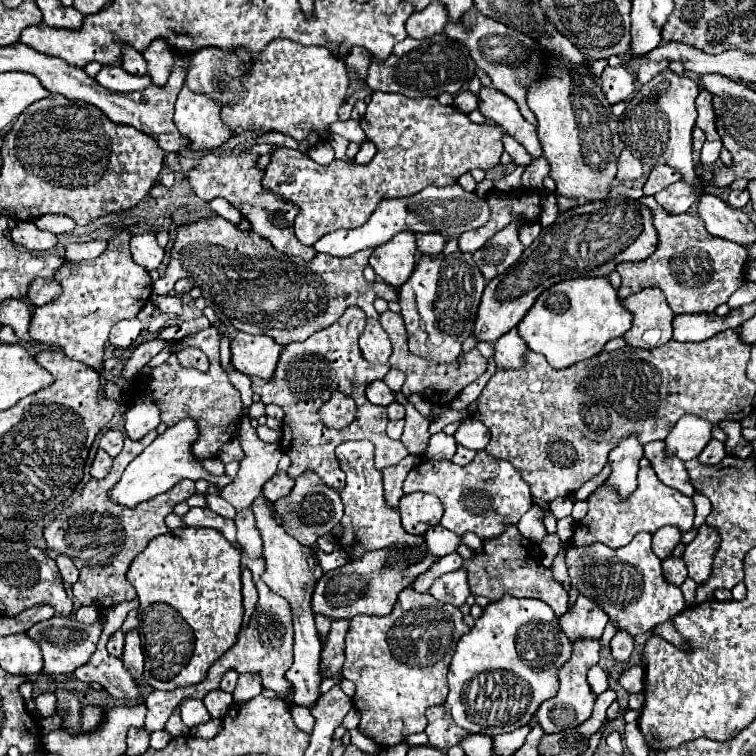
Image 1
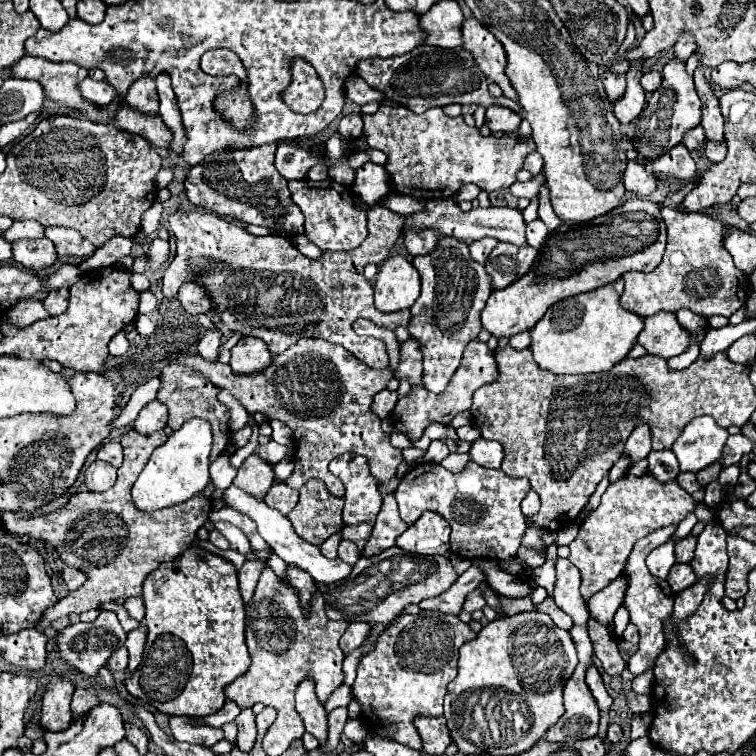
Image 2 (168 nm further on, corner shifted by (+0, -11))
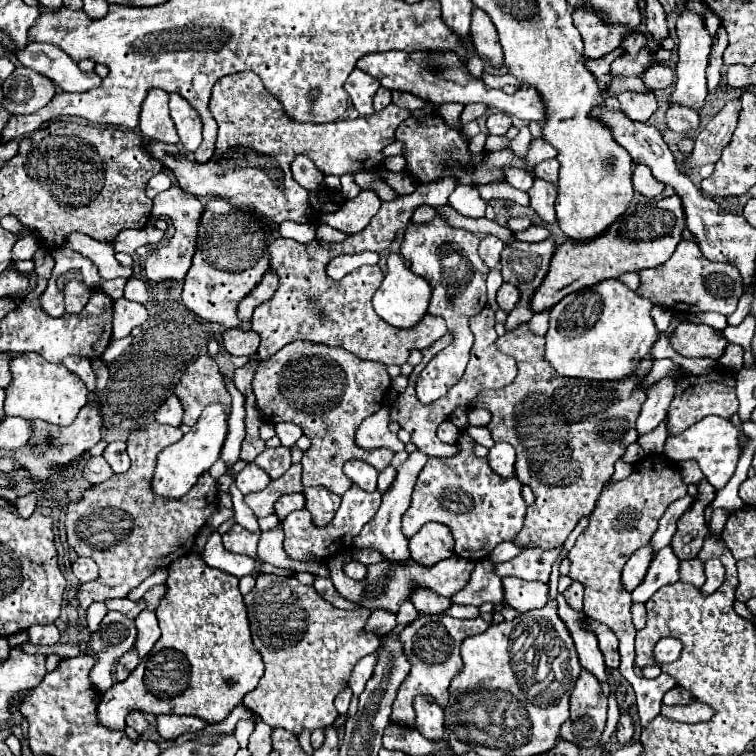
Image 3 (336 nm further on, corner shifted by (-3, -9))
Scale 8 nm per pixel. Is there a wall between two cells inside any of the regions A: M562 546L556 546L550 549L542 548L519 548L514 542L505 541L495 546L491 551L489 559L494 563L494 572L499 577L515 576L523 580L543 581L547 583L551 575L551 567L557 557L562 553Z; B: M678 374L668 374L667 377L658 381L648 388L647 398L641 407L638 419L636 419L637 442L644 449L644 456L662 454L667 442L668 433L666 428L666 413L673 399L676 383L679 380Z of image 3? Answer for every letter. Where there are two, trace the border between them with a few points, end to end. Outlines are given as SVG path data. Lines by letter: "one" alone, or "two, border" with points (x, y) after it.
A: two, border (522, 548), (515, 556), (494, 564)
B: two, border (665, 420), (648, 432), (638, 436)

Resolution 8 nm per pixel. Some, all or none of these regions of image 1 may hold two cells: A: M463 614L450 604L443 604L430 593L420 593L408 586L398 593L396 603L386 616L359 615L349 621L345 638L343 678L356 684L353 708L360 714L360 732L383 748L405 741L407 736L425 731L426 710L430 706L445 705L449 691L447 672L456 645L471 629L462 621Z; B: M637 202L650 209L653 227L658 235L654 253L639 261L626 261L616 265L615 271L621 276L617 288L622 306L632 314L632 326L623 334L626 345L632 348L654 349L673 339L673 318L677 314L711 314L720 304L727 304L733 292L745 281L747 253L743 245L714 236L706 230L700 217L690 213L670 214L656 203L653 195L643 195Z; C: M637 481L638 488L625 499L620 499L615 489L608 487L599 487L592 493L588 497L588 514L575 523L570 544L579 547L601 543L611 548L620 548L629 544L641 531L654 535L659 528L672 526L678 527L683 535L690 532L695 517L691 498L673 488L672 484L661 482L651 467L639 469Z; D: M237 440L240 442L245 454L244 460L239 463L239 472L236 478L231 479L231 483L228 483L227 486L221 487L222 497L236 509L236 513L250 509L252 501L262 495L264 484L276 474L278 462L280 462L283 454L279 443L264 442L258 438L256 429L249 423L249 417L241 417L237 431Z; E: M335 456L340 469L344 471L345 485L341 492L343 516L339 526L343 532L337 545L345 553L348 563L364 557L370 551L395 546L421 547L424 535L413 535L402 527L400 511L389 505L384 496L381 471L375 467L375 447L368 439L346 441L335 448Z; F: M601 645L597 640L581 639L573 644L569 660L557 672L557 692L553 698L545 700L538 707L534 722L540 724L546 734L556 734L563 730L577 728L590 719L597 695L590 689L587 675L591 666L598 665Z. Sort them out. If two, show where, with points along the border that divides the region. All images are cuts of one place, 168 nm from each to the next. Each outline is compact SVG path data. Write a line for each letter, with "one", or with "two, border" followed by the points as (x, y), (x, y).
A: one
B: two, border (621, 299), (644, 287), (656, 287), (663, 293), (674, 314)
C: one
D: one
E: one
F: one

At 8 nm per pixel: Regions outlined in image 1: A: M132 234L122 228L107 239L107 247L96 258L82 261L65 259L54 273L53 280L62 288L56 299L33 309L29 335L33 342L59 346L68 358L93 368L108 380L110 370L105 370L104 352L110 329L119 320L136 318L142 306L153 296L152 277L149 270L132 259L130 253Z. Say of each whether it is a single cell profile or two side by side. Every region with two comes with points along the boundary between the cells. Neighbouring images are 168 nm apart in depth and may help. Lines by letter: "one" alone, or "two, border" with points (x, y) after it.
A: one

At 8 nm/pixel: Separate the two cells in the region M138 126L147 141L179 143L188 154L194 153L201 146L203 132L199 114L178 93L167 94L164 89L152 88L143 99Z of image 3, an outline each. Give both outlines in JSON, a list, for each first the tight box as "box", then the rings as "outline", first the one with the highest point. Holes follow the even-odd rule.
[{"box":[138,88,179,143],"outline":[[[152,88],[143,99],[138,126],[147,141],[179,143],[168,102],[169,94],[160,88]]]},{"box":[168,93,203,154],"outline":[[[178,93],[169,94],[168,107],[170,109],[170,117],[177,130],[177,136],[179,136],[180,146],[188,154],[194,153],[201,146],[203,138],[199,114]]]}]

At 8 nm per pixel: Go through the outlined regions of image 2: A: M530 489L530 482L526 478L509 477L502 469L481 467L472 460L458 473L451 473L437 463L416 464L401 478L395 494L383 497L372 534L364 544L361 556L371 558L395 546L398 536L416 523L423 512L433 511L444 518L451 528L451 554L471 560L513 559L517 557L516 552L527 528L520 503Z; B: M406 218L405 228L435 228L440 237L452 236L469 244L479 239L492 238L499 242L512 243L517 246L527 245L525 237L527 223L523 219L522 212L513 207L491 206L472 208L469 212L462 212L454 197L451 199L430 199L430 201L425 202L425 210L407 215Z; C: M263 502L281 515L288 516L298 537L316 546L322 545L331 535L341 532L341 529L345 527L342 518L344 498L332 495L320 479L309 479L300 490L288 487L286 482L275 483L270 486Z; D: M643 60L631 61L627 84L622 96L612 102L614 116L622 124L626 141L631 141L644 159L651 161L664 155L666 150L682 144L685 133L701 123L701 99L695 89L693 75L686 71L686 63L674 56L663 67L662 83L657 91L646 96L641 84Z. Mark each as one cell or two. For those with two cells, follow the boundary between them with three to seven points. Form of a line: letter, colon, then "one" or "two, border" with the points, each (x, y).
A: two, border (395, 494), (394, 498), (397, 504), (398, 515), (409, 525)
B: one
C: two, border (299, 490), (297, 502), (286, 515)
D: two, border (648, 97), (642, 110), (622, 127)

